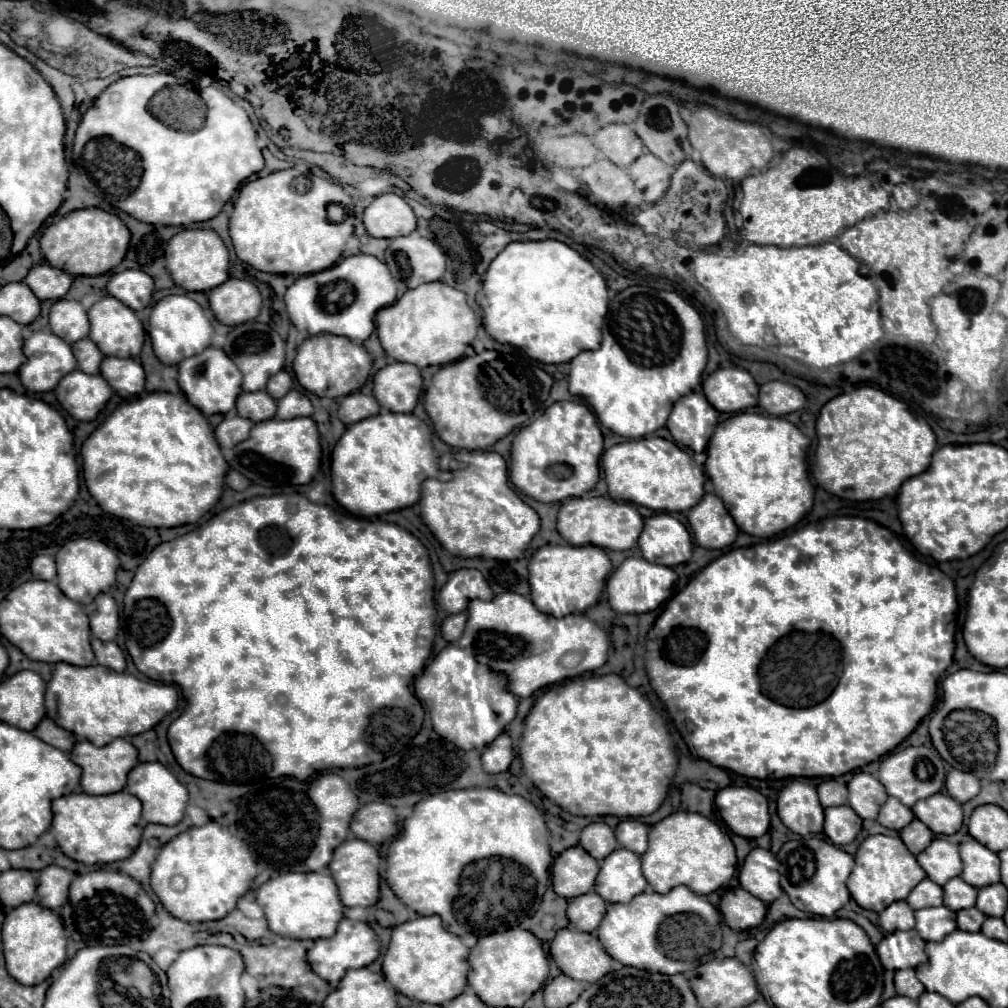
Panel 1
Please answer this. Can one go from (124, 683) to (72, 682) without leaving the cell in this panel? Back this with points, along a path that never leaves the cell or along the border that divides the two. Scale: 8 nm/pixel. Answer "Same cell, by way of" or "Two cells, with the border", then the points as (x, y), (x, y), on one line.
Same cell, by way of (83, 693)

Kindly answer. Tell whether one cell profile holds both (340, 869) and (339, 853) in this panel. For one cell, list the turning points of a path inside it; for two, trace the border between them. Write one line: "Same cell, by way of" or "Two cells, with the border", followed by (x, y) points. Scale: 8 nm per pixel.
Same cell, by way of (343, 861)

